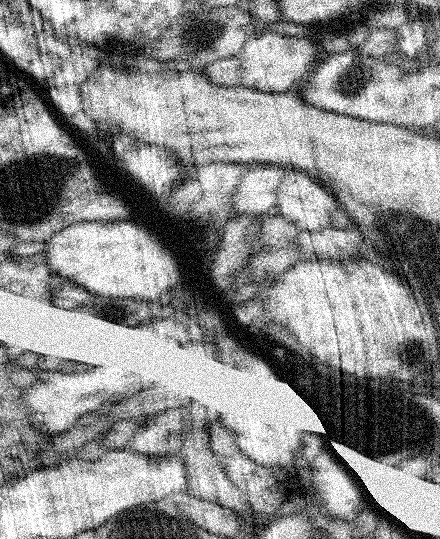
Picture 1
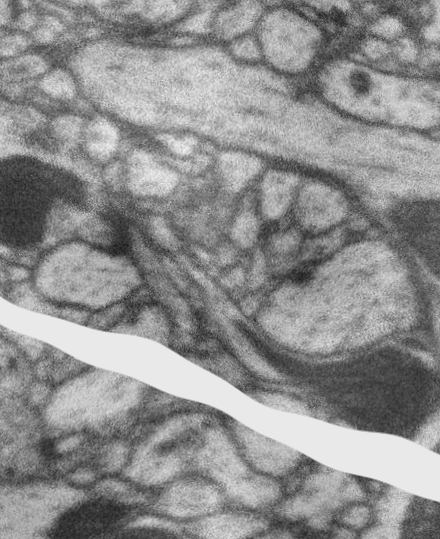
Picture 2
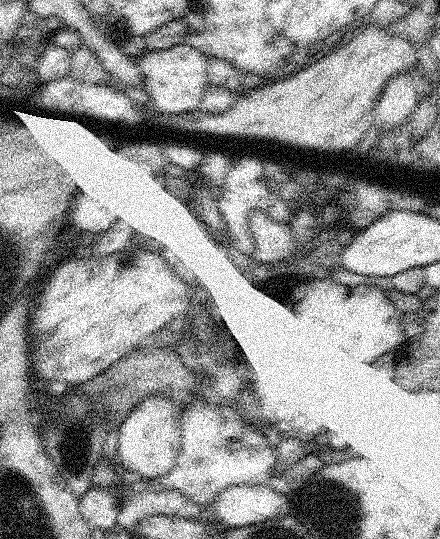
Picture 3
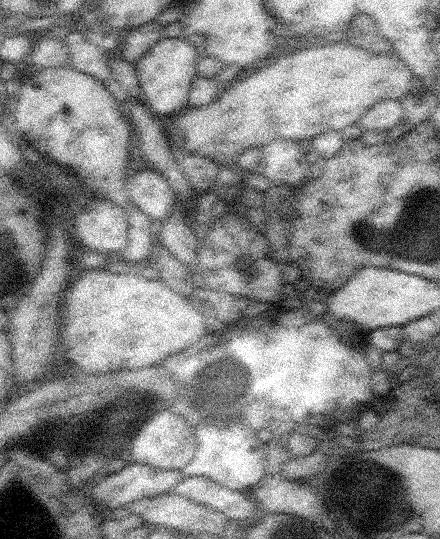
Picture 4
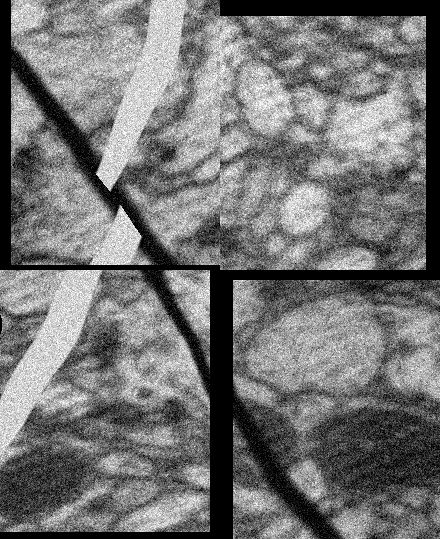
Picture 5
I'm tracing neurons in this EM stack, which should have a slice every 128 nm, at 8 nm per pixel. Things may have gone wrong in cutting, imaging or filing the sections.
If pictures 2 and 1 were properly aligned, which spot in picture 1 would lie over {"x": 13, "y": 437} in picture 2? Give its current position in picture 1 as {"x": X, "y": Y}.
{"x": 21, "y": 419}

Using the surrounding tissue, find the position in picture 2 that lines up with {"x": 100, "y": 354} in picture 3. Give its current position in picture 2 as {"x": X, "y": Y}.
{"x": 334, "y": 342}

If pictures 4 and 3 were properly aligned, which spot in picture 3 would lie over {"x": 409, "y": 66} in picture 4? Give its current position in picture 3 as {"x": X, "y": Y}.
{"x": 422, "y": 43}

